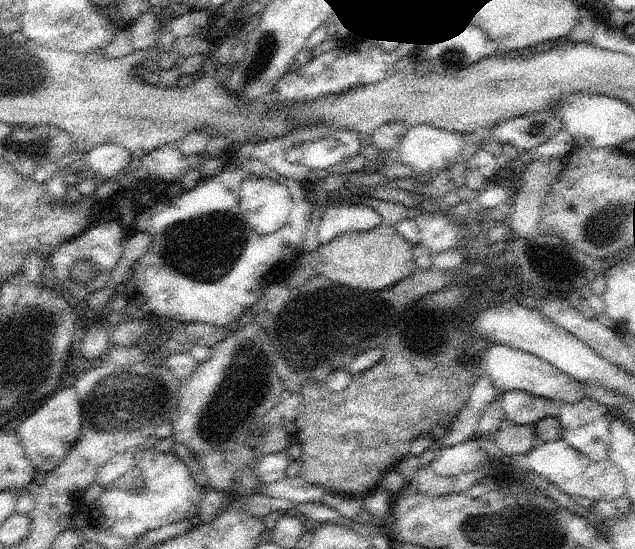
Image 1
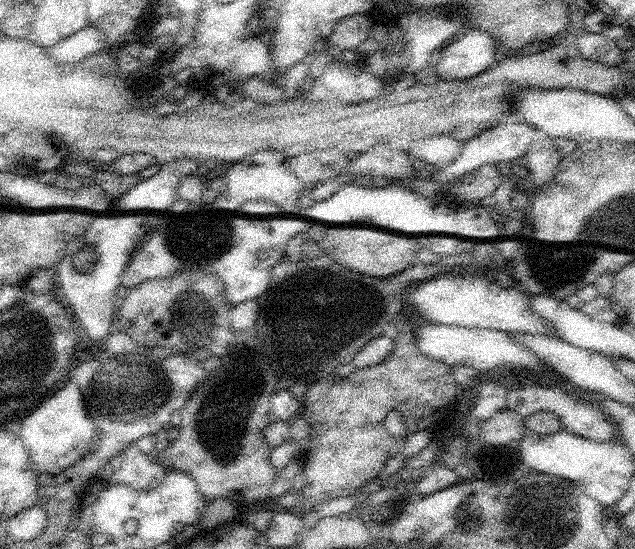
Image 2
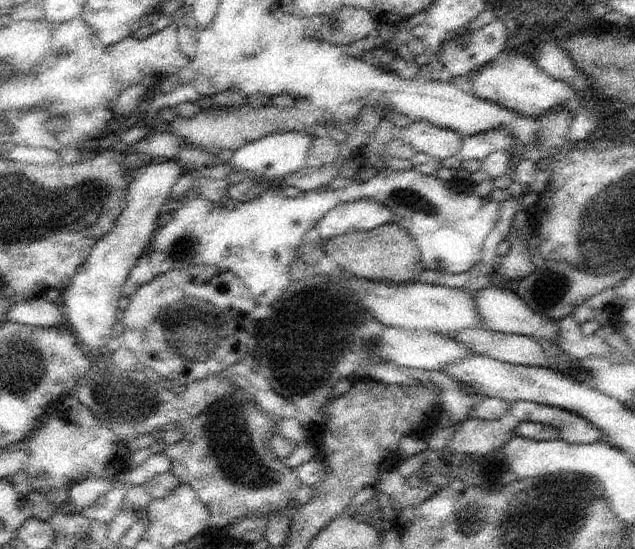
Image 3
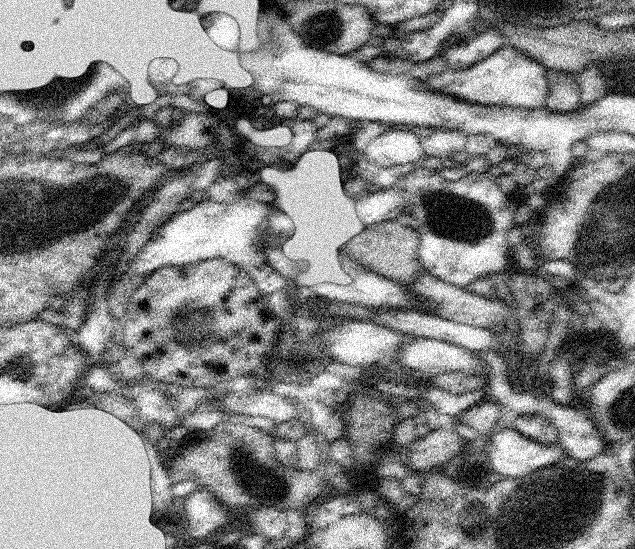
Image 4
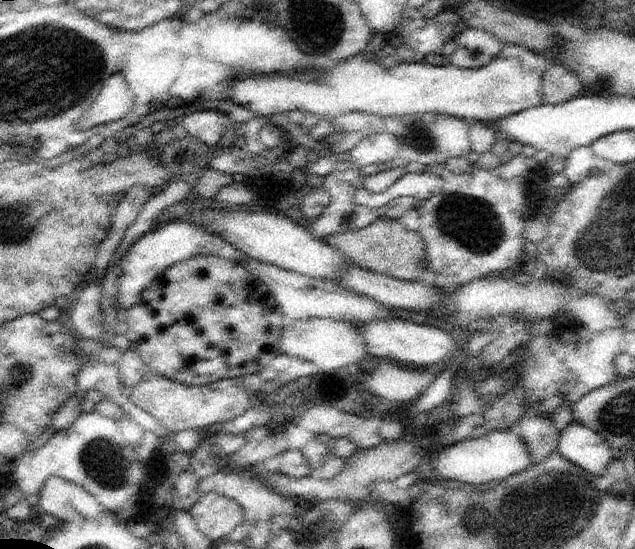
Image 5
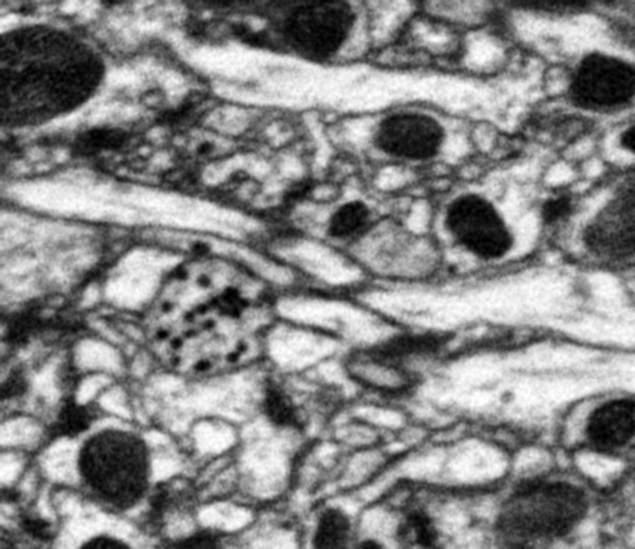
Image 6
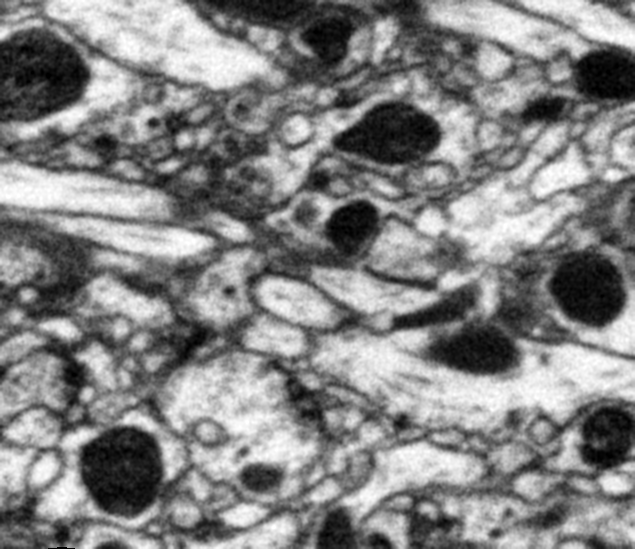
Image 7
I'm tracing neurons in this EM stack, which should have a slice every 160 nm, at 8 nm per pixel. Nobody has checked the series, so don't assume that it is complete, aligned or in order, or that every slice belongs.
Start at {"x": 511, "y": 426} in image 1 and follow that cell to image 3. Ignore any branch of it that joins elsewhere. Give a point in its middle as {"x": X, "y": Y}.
{"x": 474, "y": 437}

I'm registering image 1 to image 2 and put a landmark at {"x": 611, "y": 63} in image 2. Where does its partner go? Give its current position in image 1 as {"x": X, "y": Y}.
{"x": 611, "y": 54}

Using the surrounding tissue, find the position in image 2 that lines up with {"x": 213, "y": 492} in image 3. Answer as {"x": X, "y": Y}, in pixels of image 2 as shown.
{"x": 213, "y": 487}

